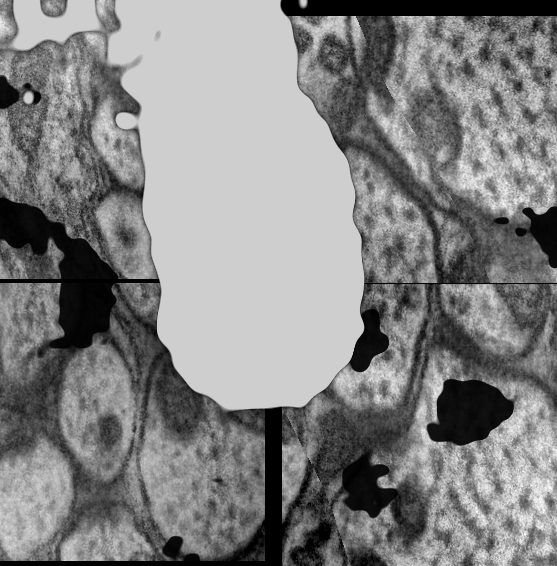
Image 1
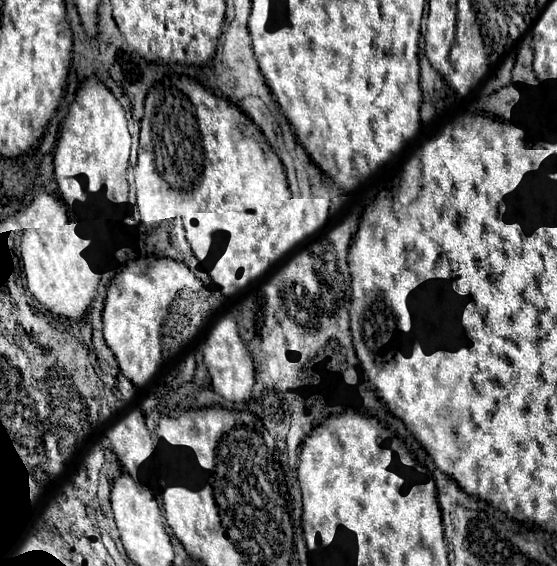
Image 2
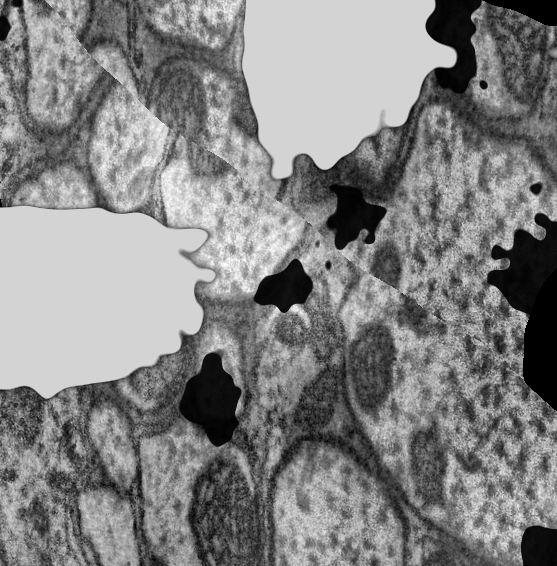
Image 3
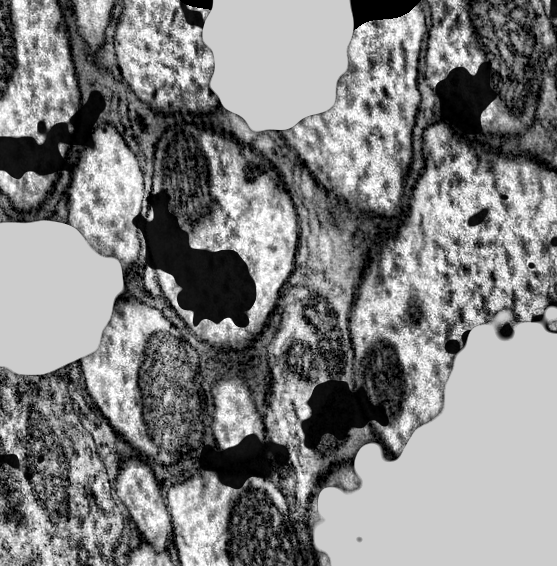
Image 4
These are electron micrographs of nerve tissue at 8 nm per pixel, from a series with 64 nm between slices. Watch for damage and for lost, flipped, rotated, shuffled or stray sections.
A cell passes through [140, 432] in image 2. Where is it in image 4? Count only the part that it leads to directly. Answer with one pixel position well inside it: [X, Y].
[140, 492]

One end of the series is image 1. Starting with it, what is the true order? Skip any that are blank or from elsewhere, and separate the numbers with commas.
1, 3, 4, 2

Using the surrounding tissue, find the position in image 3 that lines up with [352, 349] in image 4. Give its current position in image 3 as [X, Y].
[344, 335]

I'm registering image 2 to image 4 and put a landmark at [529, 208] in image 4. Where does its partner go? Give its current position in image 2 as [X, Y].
[528, 155]

